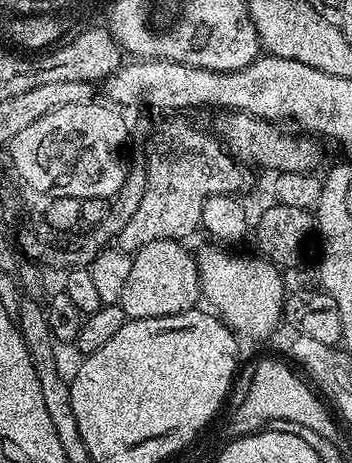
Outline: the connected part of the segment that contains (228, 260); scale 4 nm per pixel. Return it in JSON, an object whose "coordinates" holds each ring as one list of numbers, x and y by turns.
{"coordinates":[[207,244,194,253,203,300,208,300,215,316,241,338,270,336,284,315,283,272,263,256,243,257,240,253,227,253,227,248,219,244]]}

